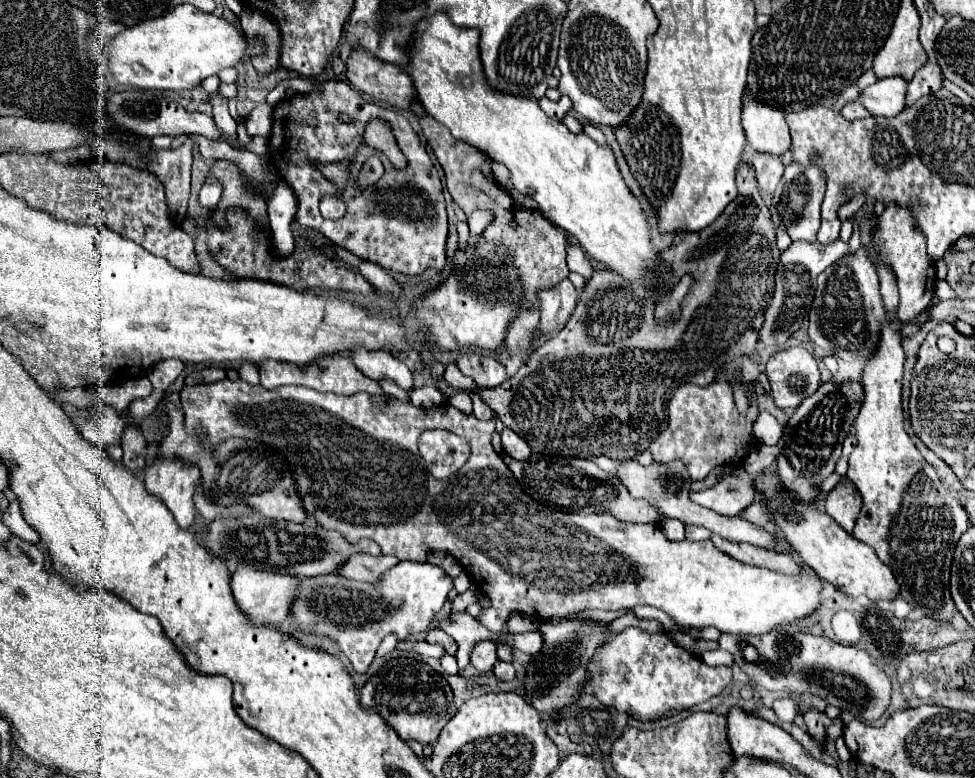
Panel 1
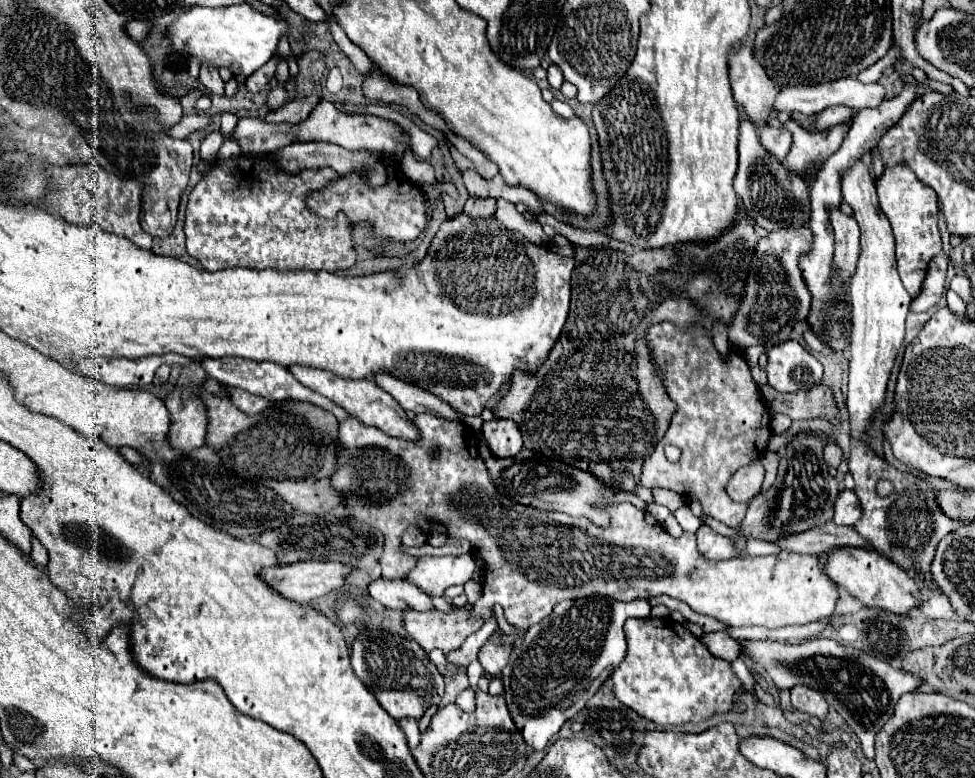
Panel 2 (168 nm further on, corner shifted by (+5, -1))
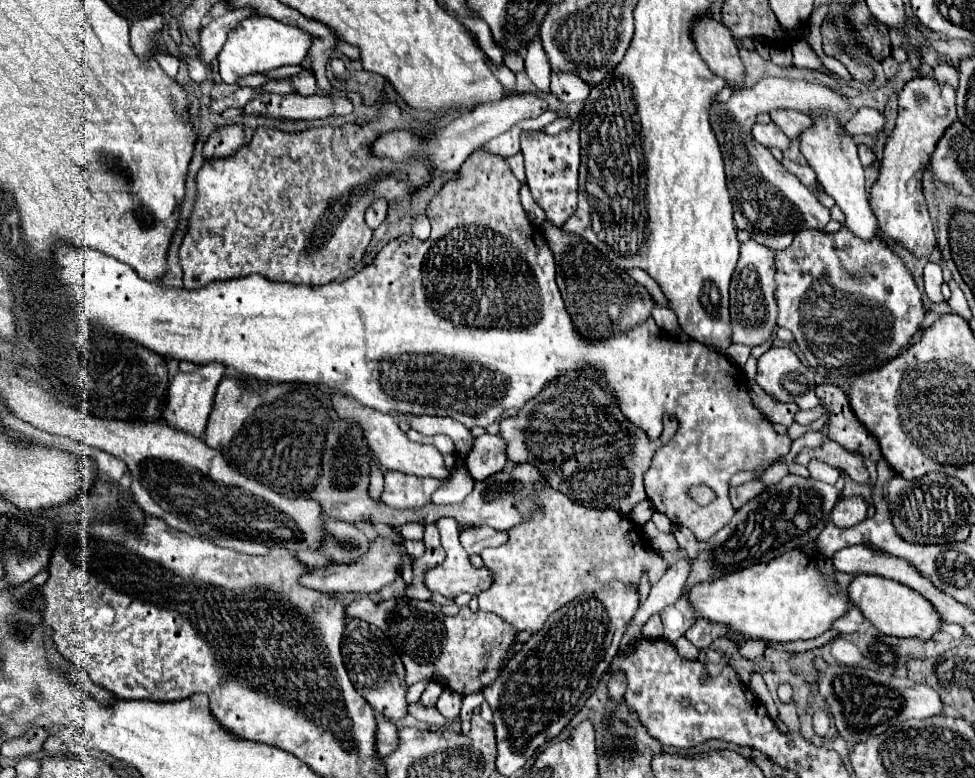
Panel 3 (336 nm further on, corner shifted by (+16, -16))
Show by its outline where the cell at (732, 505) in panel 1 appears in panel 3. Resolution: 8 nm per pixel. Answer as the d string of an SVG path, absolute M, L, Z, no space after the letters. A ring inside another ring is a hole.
M754 478L754 480L746 482L746 484L740 484L740 486L736 486L736 488L730 488L730 500L732 500L734 510L738 510L740 506L744 506L744 504L750 502L752 498L756 498L764 488L766 488L764 482L758 480L758 478Z

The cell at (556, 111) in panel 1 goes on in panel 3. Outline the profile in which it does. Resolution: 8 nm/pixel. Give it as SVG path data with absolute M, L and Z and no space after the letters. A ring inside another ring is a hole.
M486 57L488 60L488 65L490 66L493 74L499 80L499 82L504 86L507 91L516 92L516 76L515 74L506 66L502 66L501 68L497 68L491 62L491 60Z

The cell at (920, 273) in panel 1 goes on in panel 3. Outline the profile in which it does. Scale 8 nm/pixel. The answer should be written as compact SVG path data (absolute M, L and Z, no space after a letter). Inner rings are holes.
M920 76L910 80L898 94L898 120L888 136L884 158L880 160L880 178L872 186L872 212L886 236L900 240L906 250L918 258L926 258L936 248L932 220L922 194L922 172L930 166L940 136L956 120L954 88L934 76Z

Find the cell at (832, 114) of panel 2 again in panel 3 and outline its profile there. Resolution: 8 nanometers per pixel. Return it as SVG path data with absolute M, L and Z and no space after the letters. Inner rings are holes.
M776 110L776 112L770 112L770 118L774 124L778 124L786 134L788 138L796 140L798 134L808 128L812 124L812 118L802 114L802 112L796 112L796 110Z

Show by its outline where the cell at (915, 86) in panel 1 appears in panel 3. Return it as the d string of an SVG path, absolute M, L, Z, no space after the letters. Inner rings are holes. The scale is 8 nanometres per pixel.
M840 228L834 234L800 230L794 236L792 246L778 252L774 262L778 326L784 326L794 334L794 340L804 352L808 364L828 382L880 368L888 360L902 354L916 334L922 332L926 316L922 294L902 258L878 236L872 240L860 240L858 236L852 236L848 228Z

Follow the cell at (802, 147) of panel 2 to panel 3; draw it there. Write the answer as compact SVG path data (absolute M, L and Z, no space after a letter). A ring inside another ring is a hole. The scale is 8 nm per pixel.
M860 108L852 116L852 120L848 124L844 124L844 130L852 136L876 134L876 132L884 130L884 124L886 124L886 116L882 112L872 110L872 108Z

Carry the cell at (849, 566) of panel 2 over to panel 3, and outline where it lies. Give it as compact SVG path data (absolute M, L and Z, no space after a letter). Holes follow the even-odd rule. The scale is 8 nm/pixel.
M858 574L852 584L848 586L850 600L862 610L864 618L870 620L882 634L898 636L898 638L920 638L920 640L932 640L932 636L942 626L942 616L932 608L932 602L928 602L924 596L914 592L912 588L888 580L884 576L876 574Z

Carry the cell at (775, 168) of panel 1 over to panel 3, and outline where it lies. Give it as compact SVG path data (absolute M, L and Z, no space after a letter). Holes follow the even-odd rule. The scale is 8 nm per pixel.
M756 122L752 134L754 134L754 140L760 142L762 146L766 146L766 148L776 146L780 150L786 150L790 146L788 136L784 136L784 132L780 132L780 128L776 128L776 124L772 124L772 122L770 124Z

